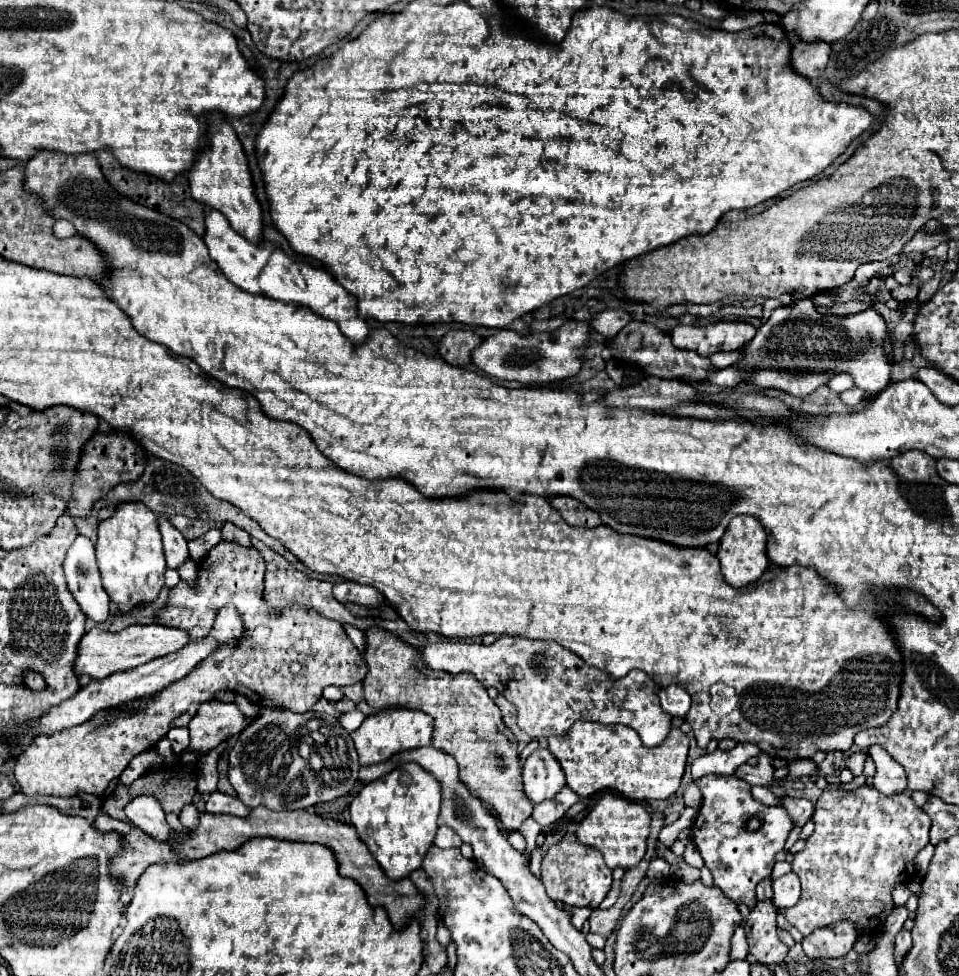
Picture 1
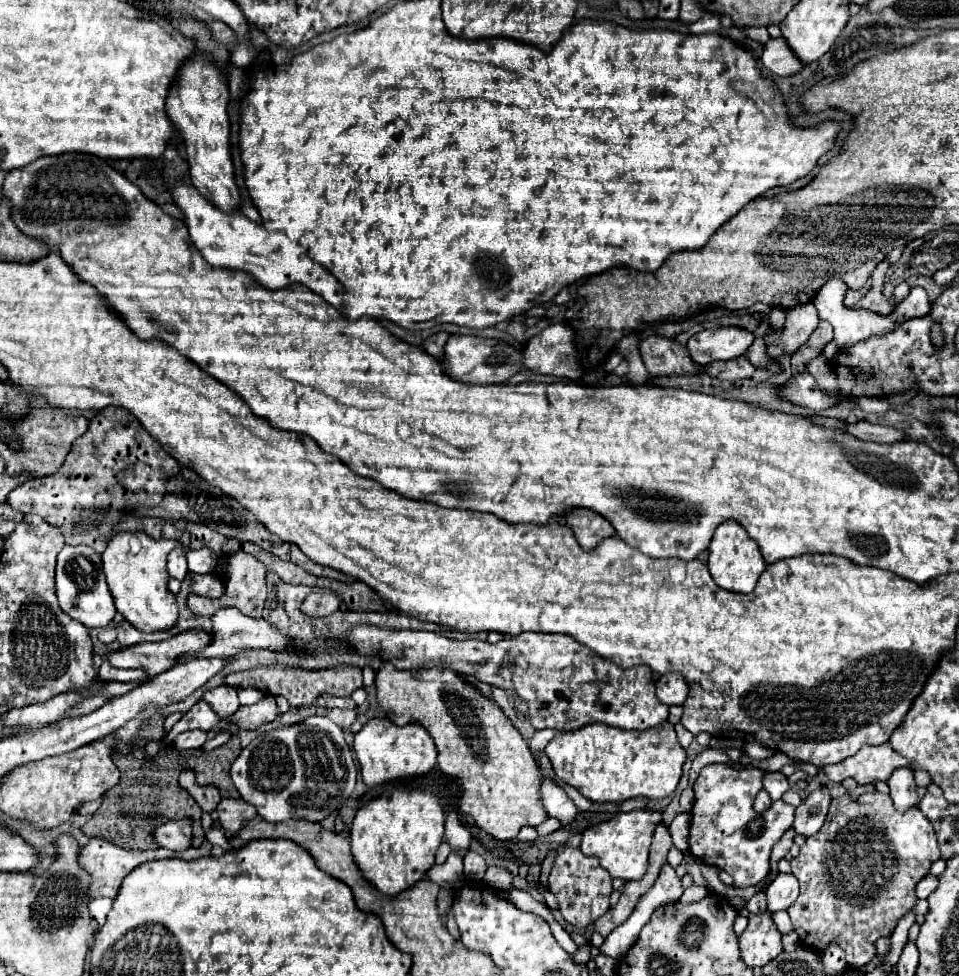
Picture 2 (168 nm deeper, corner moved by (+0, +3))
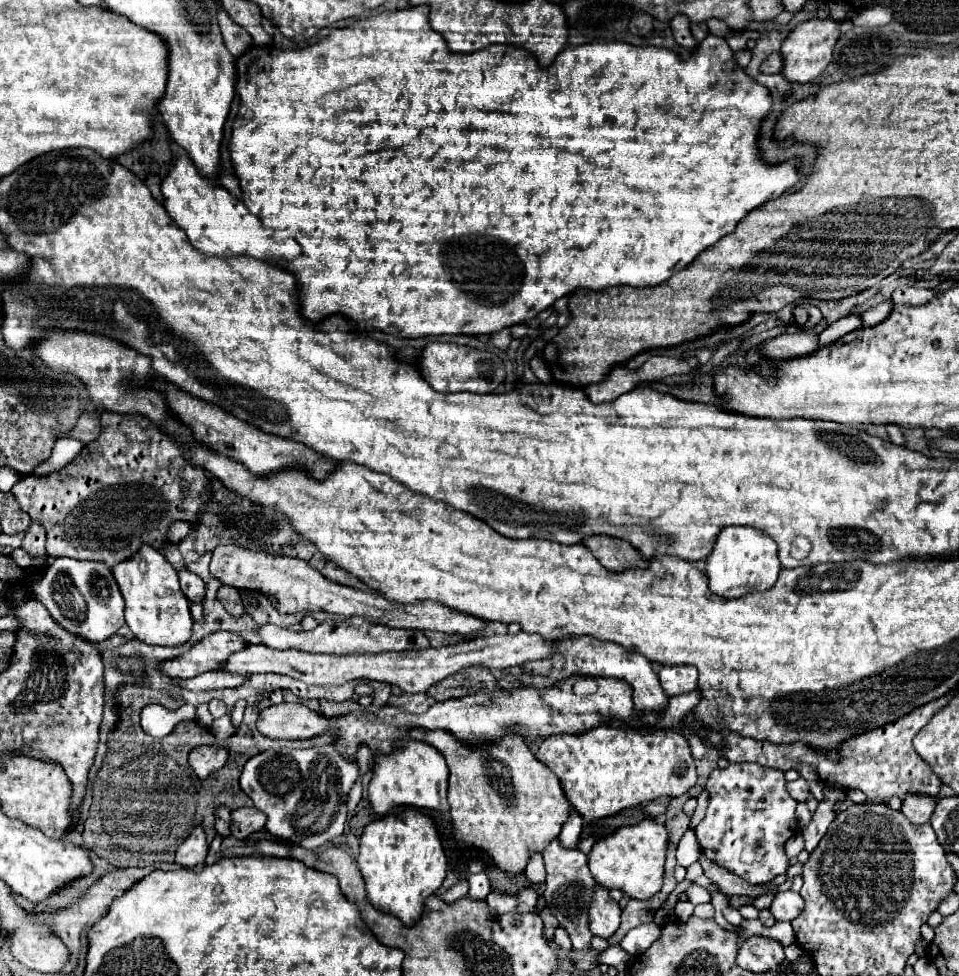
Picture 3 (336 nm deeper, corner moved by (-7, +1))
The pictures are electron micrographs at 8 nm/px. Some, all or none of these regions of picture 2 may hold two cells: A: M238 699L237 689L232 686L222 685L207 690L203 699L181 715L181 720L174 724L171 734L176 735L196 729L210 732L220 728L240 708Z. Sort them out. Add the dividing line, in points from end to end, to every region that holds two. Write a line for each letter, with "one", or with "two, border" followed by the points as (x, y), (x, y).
A: two, border (202, 699), (209, 705), (222, 723)

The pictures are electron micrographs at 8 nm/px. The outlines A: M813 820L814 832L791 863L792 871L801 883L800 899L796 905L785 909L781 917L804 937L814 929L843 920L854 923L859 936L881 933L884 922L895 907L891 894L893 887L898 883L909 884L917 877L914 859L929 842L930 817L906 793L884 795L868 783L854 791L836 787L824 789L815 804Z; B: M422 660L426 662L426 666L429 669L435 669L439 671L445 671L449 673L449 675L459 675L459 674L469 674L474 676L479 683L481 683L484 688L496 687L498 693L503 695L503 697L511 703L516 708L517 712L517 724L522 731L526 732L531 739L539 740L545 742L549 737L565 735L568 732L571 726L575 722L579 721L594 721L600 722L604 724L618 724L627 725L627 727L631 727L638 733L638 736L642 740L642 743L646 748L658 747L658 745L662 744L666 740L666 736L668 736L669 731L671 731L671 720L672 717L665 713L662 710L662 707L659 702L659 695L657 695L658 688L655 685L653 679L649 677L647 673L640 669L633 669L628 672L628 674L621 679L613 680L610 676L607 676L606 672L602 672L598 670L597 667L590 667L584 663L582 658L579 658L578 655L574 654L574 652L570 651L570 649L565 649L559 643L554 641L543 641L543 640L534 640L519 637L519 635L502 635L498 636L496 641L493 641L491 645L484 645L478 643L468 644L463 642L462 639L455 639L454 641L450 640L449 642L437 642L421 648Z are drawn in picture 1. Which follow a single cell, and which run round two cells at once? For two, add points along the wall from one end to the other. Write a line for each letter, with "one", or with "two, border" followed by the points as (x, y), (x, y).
A: one
B: one

